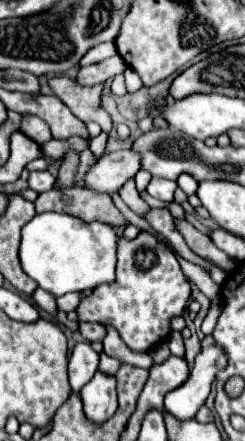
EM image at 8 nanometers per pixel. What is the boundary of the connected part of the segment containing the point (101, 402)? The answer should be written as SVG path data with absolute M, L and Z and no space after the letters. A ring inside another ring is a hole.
M98 370L94 378L82 388L82 402L84 402L84 412L92 422L108 420L118 408L116 376Z

